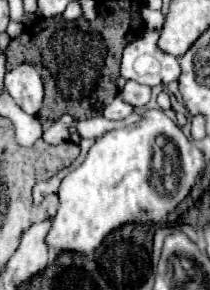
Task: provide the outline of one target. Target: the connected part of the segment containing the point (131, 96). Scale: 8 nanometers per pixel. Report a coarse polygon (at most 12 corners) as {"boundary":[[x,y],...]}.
{"boundary":[[130,80],[120,90],[124,102],[142,108],[150,88]]}

